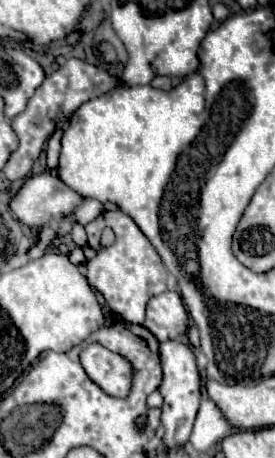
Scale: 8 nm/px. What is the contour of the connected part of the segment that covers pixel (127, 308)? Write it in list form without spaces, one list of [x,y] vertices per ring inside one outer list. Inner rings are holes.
[[[122,211],[102,213],[86,225],[86,233],[88,245],[98,251],[98,255],[84,265],[86,279],[94,289],[98,289],[104,295],[108,309],[114,315],[118,315],[118,319],[126,323],[144,323],[144,309],[148,299],[166,291],[168,269],[164,267],[160,255],[156,253],[152,243],[148,243],[144,233],[136,227],[136,223]],[[104,227],[110,227],[116,235],[116,241],[110,247],[100,245],[100,235]]]

